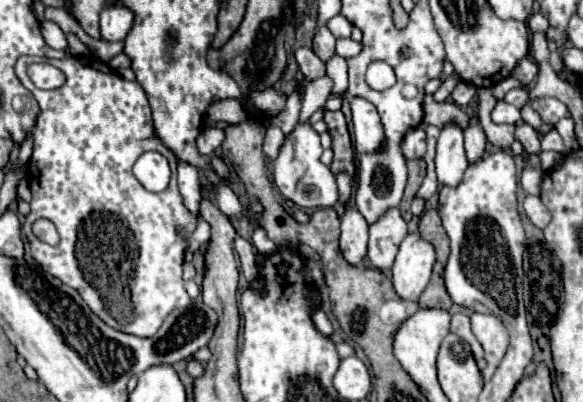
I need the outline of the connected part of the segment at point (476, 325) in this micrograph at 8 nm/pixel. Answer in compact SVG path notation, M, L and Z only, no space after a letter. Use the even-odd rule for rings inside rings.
M474 312L470 316L470 322L472 322L472 332L478 338L478 342L482 344L484 354L486 354L486 362L488 362L482 376L484 376L484 380L490 380L494 370L498 368L502 356L506 354L508 330L500 322L500 318L494 314L476 314Z

